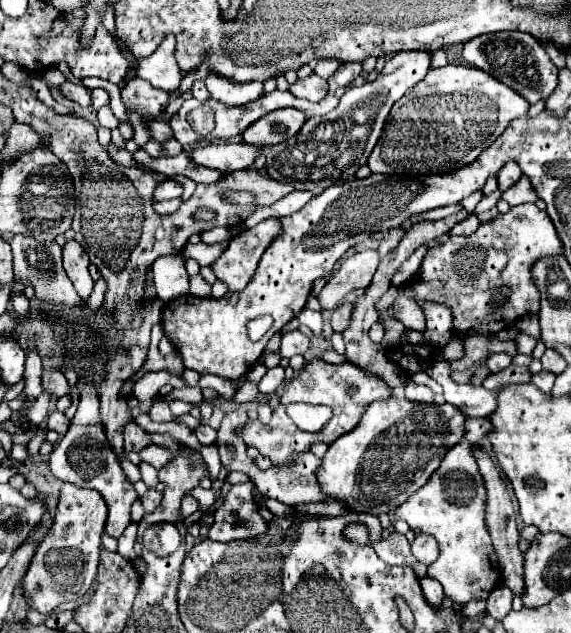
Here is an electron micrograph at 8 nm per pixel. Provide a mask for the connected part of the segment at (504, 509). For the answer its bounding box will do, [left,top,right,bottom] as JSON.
[474,445,524,595]

